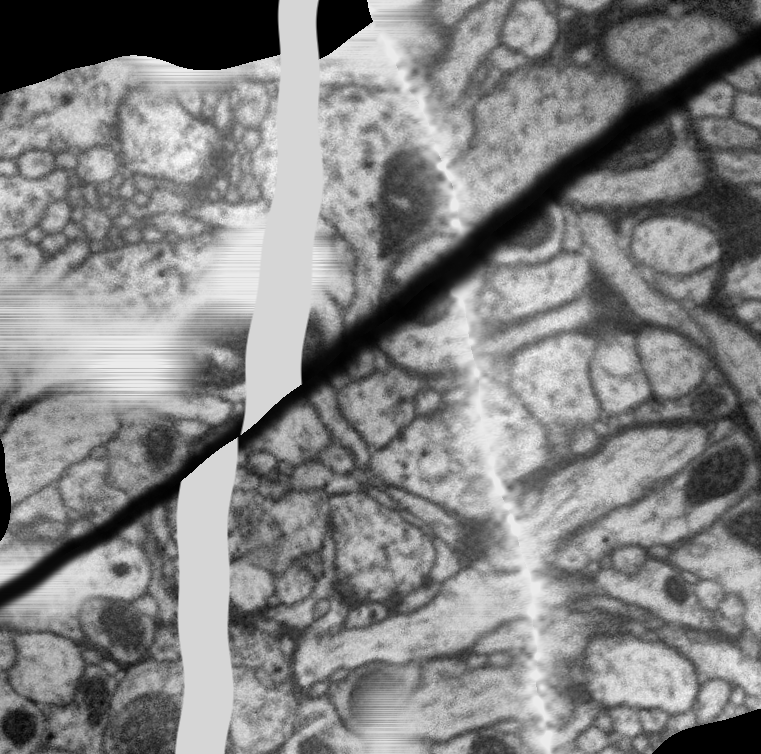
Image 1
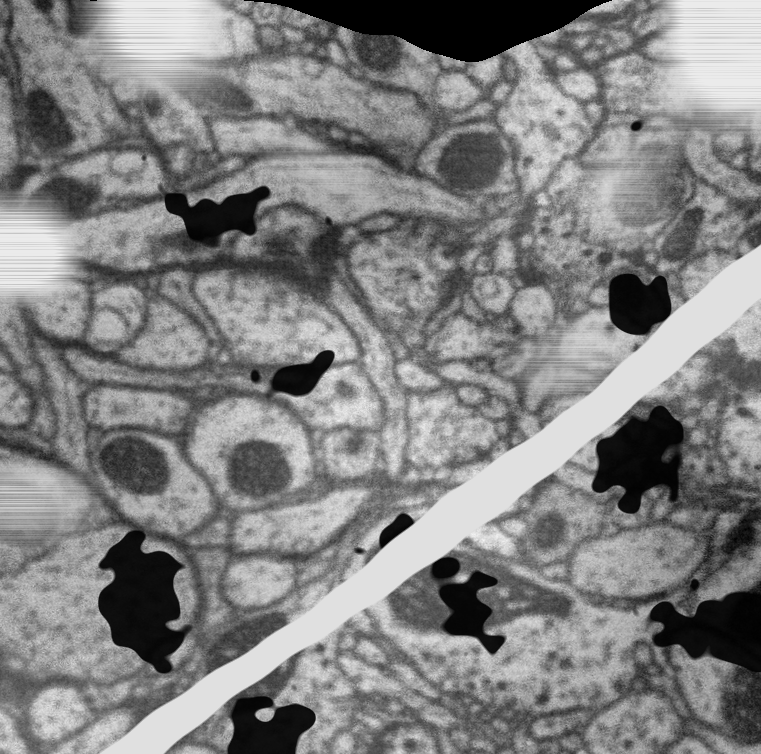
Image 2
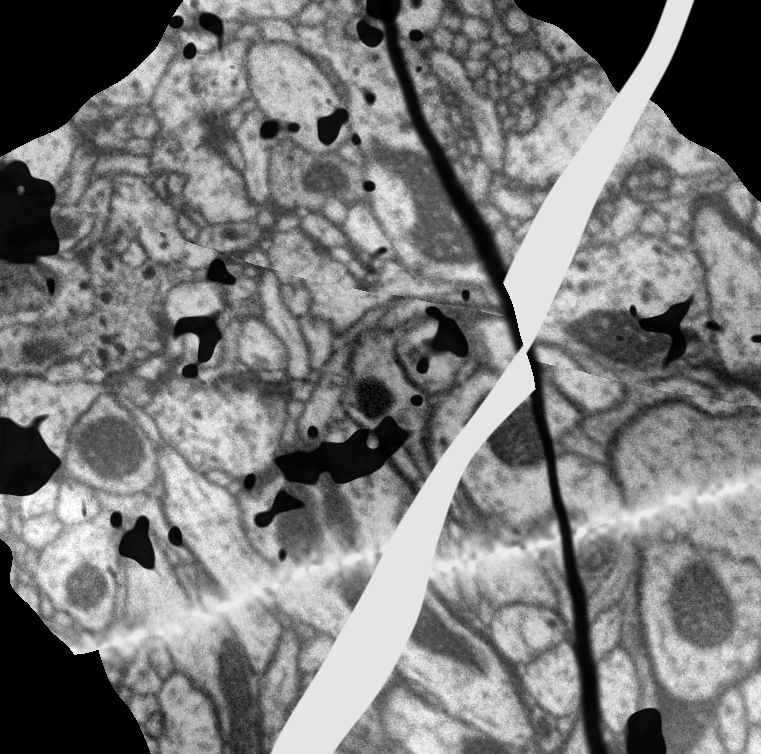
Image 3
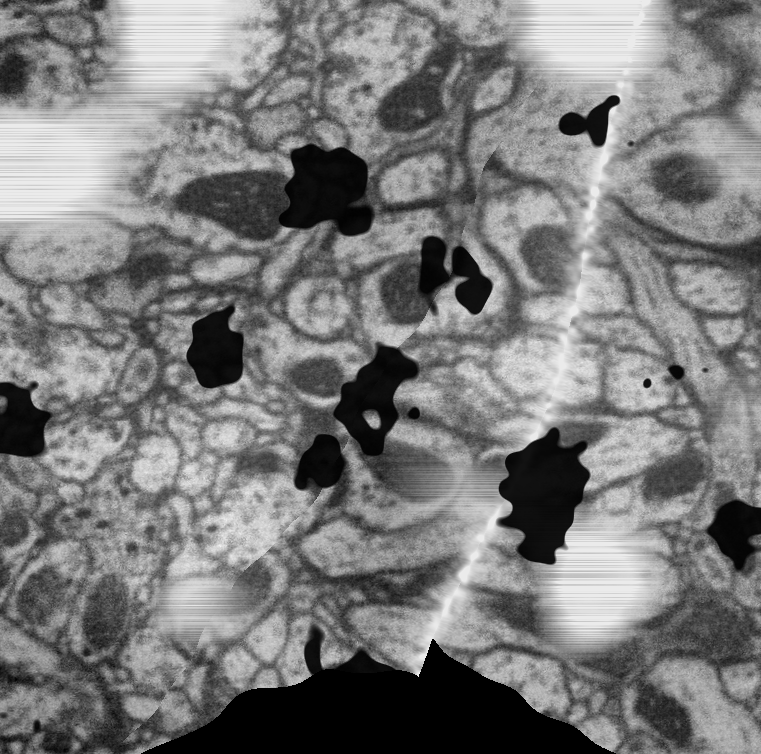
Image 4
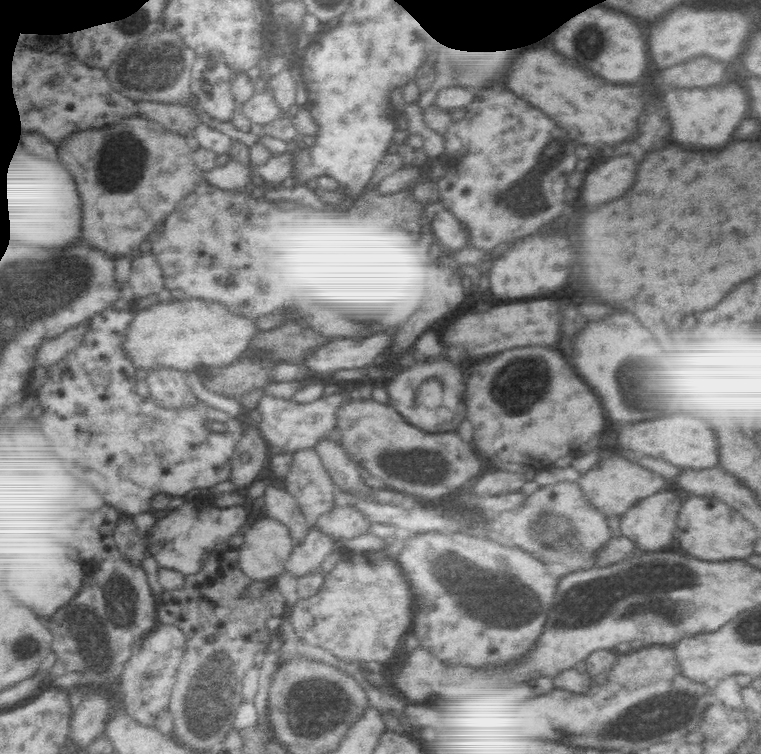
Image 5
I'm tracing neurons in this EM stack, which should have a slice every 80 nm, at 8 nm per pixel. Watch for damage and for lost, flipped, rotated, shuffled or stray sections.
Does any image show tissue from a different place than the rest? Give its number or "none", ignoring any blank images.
none

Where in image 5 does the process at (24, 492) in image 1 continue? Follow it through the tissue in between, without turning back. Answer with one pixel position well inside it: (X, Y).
(186, 336)

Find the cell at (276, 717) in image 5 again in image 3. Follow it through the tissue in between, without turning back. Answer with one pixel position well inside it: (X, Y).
(108, 450)

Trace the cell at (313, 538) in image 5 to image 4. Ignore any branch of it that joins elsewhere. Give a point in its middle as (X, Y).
(195, 479)

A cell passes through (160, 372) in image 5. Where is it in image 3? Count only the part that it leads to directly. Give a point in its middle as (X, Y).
(250, 137)

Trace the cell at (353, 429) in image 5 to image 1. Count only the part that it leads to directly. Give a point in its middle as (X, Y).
(377, 409)

